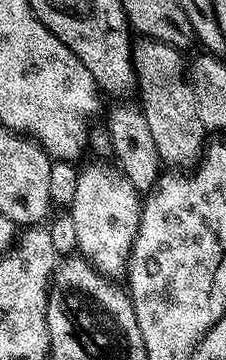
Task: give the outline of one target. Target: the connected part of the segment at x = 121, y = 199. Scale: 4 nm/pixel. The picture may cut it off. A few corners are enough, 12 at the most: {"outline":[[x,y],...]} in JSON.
{"outline":[[111,162],[79,168],[78,253],[126,277],[141,193]]}

